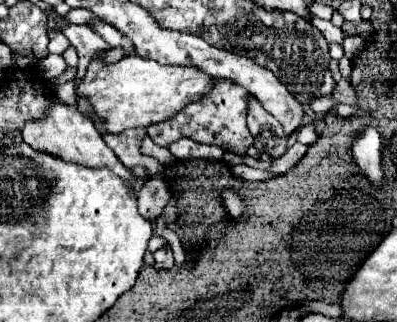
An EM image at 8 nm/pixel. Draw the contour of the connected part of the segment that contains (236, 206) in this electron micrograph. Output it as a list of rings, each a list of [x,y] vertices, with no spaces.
[[[231,191],[223,193],[223,203],[225,203],[225,207],[227,207],[231,217],[239,217],[245,211],[245,203],[235,193],[231,193]]]

